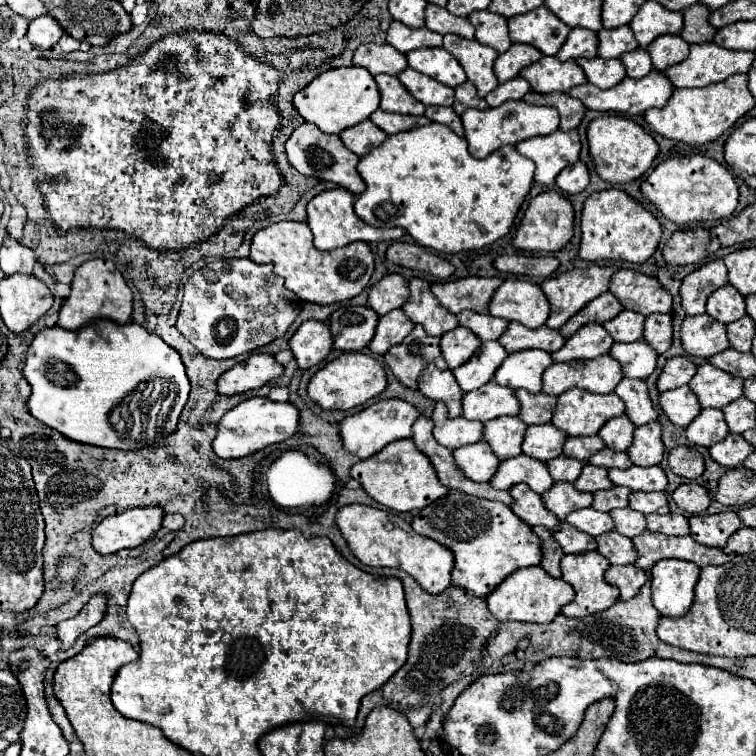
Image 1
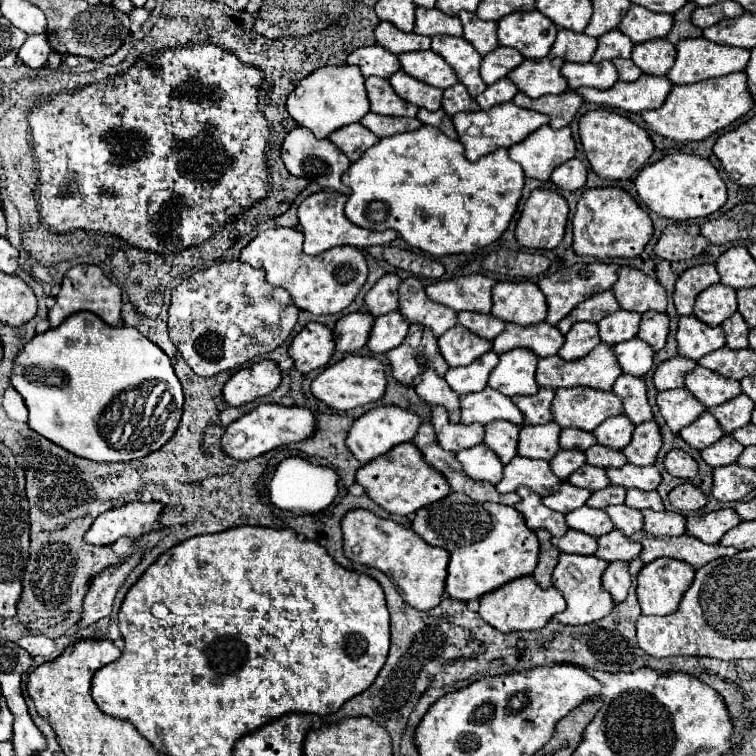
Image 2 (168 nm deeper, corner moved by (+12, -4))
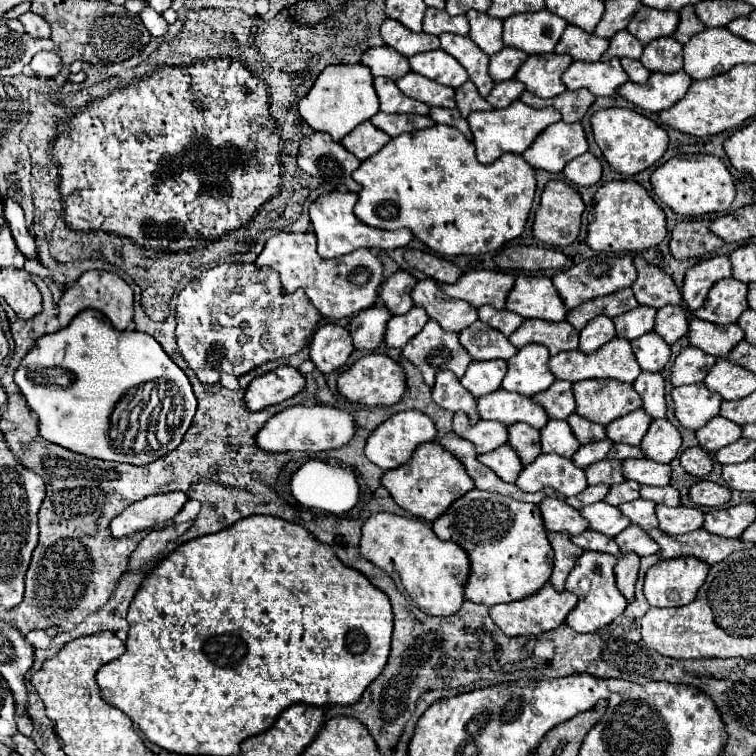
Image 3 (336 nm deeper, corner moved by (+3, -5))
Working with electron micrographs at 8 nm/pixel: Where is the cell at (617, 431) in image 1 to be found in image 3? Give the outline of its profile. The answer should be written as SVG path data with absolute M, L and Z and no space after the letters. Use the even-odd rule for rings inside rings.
M637 409L633 413L627 413L613 421L607 427L607 437L615 443L627 443L627 445L639 445L645 437L653 417L645 413L645 409Z

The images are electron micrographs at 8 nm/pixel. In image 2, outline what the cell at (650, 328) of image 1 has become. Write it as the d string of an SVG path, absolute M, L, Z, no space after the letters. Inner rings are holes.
M644 312L638 338L652 346L654 352L662 350L668 336L668 316L660 312Z

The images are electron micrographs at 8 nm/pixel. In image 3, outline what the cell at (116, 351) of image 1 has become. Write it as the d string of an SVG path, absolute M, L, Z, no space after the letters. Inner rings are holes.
M93 309L81 311L65 329L37 339L35 347L23 357L19 369L15 371L17 387L27 397L31 411L39 417L39 431L43 439L87 457L129 465L147 465L163 457L167 449L175 449L179 445L155 443L153 431L139 429L139 425L135 425L137 431L133 435L133 445L119 445L119 449L115 449L113 439L109 437L111 415L117 399L133 387L137 389L159 379L179 387L185 407L183 417L189 421L195 413L195 395L187 375L169 359L151 335L141 331L117 331L105 315Z

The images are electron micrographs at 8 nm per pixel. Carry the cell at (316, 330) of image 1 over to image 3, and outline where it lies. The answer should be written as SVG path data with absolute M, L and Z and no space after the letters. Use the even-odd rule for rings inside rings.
M335 323L323 325L311 341L311 361L317 365L321 373L331 373L343 367L353 353L351 333Z

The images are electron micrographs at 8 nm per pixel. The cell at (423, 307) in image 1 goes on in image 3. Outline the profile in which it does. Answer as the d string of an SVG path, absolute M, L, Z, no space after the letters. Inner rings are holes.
M423 279L415 285L411 299L417 307L423 307L431 319L435 319L445 331L463 331L475 323L477 309L461 299L447 297L433 279Z

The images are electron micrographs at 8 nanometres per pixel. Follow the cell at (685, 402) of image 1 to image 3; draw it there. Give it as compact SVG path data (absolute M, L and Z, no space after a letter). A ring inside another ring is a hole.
M703 383L673 387L671 397L675 401L675 417L687 429L697 431L719 415L721 395L709 391Z

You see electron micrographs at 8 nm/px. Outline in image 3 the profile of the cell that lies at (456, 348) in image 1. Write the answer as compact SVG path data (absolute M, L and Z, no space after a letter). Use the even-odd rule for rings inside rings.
M475 321L467 329L463 329L459 333L459 339L475 361L509 359L517 353L517 347L511 345L503 333L485 325L483 321Z

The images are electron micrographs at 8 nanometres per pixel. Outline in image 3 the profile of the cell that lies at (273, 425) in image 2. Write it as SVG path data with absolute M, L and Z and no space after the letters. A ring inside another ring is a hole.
M315 403L311 407L305 405L295 405L295 407L287 407L285 411L273 415L265 427L257 433L257 445L263 451L331 451L331 449L339 449L345 443L349 443L353 439L355 433L355 421L353 415L331 407L331 405L321 405Z

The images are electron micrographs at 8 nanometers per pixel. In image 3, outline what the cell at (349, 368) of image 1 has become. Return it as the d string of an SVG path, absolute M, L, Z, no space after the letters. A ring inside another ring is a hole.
M369 353L361 357L351 369L347 369L339 381L339 391L353 403L361 403L367 407L391 407L401 401L405 389L407 389L407 379L403 367L393 361L389 355L383 353Z

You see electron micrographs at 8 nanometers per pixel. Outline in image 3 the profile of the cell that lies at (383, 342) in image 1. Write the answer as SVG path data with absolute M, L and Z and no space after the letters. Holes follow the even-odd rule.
M413 307L405 315L393 315L387 323L387 333L385 333L385 343L389 347L405 347L405 343L415 337L425 323L429 321L425 309Z

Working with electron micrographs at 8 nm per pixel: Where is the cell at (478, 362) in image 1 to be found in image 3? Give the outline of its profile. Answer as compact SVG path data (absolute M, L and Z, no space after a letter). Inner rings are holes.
M493 359L493 361L473 361L463 379L461 385L471 391L475 397L487 395L491 391L497 391L501 387L501 381L507 373L507 361Z

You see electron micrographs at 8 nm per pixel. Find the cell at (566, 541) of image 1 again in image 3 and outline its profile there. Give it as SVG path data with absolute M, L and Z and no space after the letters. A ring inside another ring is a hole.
M591 529L583 531L581 535L571 537L571 541L585 551L601 551L601 553L609 553L609 555L619 555L619 547L611 537L591 531Z

